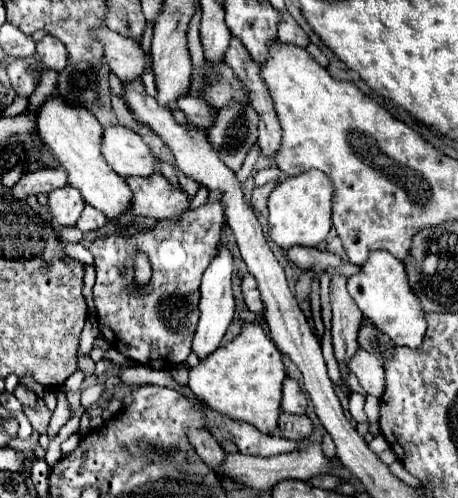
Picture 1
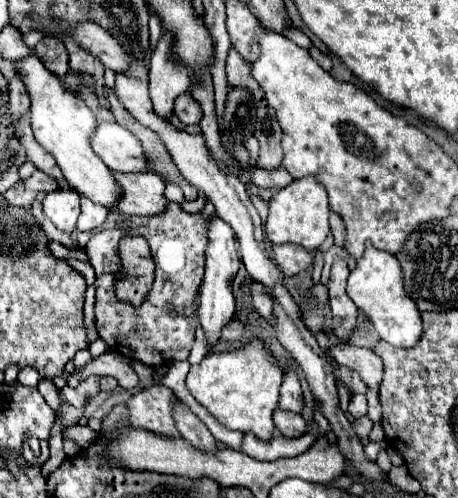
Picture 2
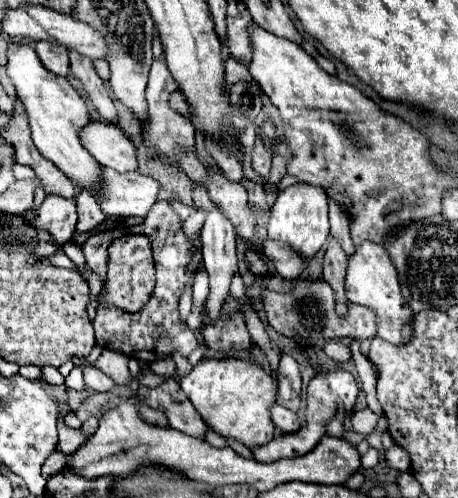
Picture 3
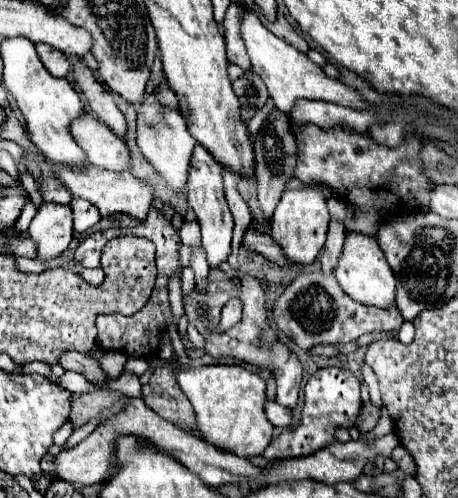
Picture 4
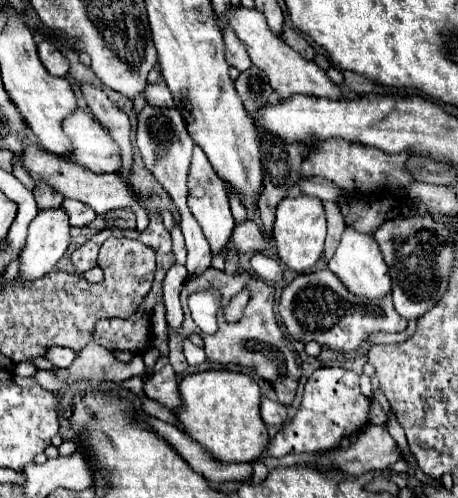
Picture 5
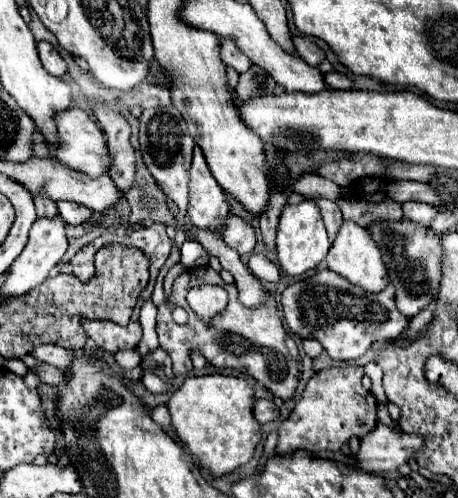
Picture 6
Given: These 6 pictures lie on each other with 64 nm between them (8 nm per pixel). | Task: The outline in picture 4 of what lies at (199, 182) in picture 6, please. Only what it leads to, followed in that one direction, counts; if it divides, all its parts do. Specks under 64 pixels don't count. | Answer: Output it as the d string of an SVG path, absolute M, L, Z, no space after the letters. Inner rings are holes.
M196 144L192 162L190 162L190 176L188 176L188 202L190 202L190 208L196 212L196 218L202 228L202 246L204 246L210 270L216 270L222 262L226 262L232 252L234 220L232 220L232 214L224 198L224 186L222 186L220 172L222 168L220 164L216 164L214 156L202 144Z

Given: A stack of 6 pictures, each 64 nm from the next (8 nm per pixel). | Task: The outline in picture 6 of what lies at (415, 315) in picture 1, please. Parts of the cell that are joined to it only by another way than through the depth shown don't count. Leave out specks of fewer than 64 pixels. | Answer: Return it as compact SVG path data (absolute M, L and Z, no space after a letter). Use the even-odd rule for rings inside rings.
M344 222L338 236L336 236L336 242L334 246L330 248L328 256L326 256L326 266L344 276L348 282L352 282L354 286L360 286L364 292L382 292L388 284L388 270L384 268L384 262L382 262L382 256L380 256L380 248L376 246L376 242L372 240L370 232L354 222Z

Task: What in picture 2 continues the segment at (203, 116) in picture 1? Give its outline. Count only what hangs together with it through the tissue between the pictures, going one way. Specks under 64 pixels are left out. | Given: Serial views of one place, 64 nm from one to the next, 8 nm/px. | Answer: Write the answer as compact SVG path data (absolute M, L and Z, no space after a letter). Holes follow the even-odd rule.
M184 94L184 96L180 96L176 100L174 112L180 118L180 122L186 124L186 126L194 126L194 124L198 124L202 120L202 108L190 94Z

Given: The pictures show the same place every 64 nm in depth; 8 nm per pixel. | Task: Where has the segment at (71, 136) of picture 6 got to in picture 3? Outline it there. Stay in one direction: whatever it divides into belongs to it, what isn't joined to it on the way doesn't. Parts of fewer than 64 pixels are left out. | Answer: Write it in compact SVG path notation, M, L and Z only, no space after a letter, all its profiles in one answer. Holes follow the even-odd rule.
M92 120L80 130L80 142L106 168L130 172L138 168L138 152L134 142L116 124Z

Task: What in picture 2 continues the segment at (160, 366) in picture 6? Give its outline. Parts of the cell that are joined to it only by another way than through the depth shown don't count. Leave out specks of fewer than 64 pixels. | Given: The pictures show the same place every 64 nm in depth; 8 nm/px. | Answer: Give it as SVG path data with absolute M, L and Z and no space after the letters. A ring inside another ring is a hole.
M174 398L174 420L176 420L176 428L180 430L180 434L200 452L216 452L216 440L210 434L210 430L204 426L204 422L200 422L200 418L186 406L182 404L178 398Z

